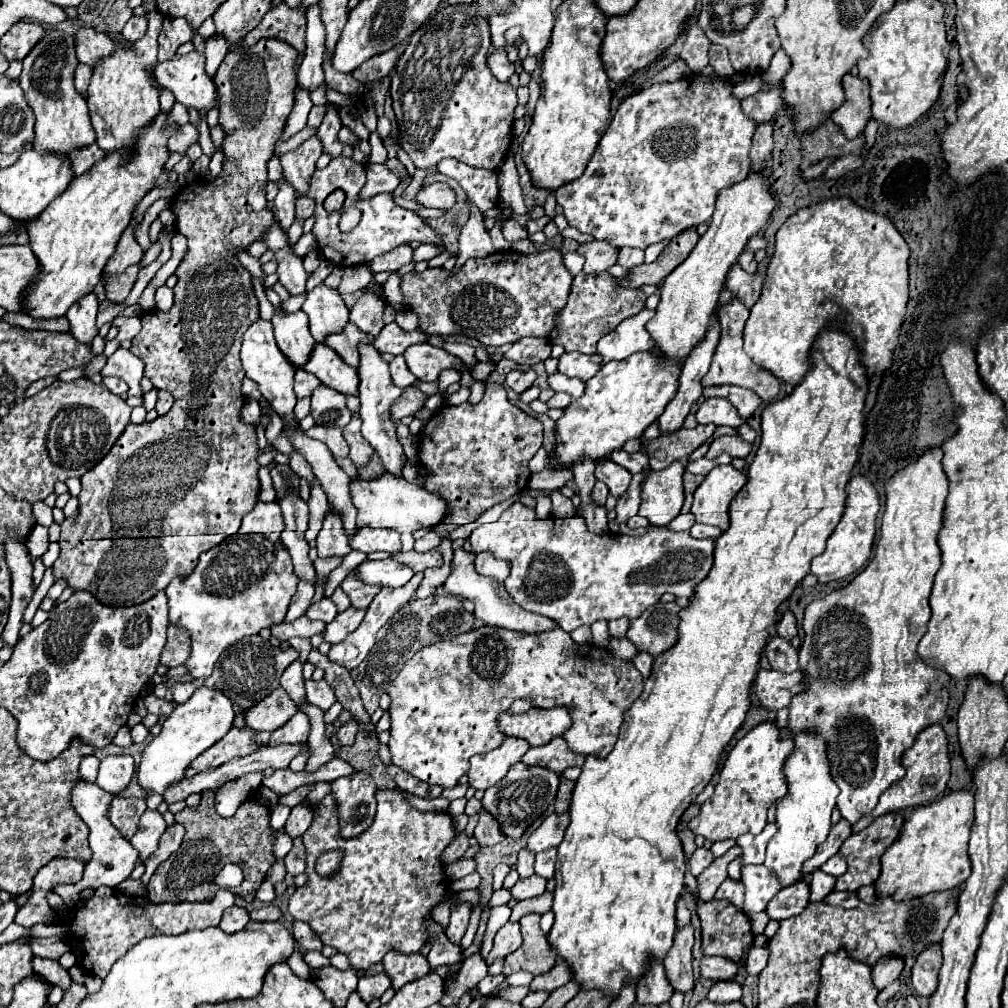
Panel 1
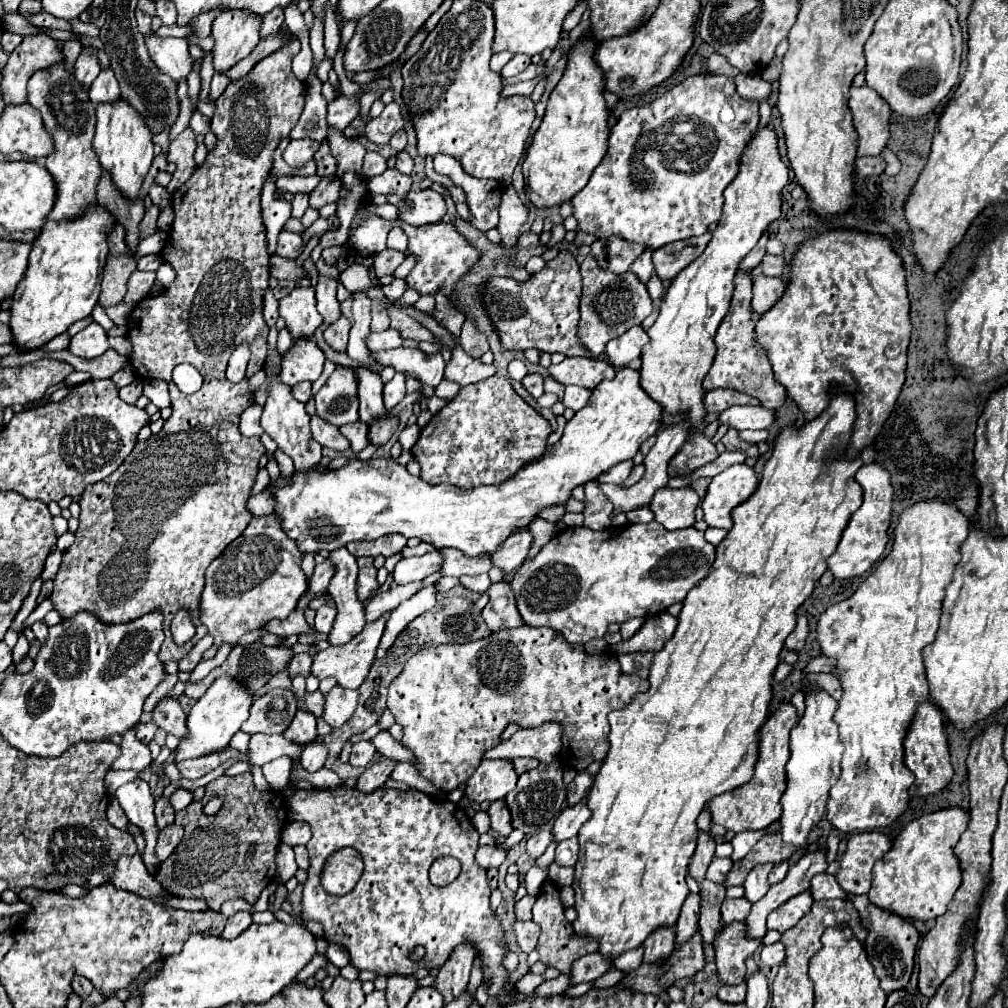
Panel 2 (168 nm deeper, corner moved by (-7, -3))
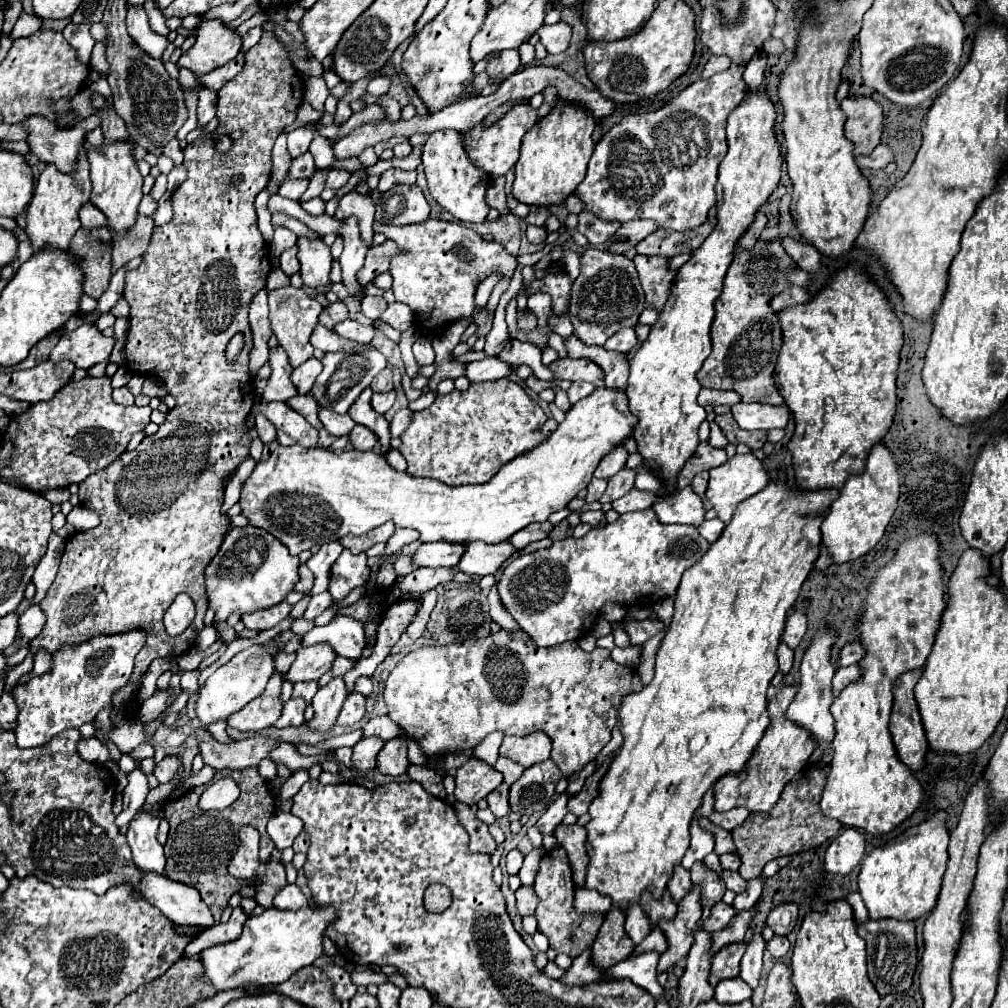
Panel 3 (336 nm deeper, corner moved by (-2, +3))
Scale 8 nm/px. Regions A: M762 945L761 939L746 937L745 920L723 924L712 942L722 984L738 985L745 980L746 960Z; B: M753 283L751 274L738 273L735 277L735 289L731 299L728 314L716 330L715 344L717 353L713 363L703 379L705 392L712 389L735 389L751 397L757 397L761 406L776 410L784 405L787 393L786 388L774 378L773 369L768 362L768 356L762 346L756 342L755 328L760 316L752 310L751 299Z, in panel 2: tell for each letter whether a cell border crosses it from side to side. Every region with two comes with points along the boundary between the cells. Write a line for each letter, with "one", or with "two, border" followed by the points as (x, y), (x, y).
A: one
B: one

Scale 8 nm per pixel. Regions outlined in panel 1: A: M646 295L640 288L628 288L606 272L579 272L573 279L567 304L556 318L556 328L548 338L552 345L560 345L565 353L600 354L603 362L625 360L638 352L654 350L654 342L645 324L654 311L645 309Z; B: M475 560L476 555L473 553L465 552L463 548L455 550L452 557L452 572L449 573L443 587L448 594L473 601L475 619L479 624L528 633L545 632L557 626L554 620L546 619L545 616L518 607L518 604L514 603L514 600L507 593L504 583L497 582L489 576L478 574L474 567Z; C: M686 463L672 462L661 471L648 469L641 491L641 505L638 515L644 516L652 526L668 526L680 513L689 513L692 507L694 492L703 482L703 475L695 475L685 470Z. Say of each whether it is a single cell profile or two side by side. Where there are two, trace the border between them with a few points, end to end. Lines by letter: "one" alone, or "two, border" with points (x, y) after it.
A: two, border (644, 309), (623, 319), (605, 333), (595, 346), (597, 352)
B: one
C: two, border (685, 470), (682, 473), (684, 500), (680, 509), (681, 512)

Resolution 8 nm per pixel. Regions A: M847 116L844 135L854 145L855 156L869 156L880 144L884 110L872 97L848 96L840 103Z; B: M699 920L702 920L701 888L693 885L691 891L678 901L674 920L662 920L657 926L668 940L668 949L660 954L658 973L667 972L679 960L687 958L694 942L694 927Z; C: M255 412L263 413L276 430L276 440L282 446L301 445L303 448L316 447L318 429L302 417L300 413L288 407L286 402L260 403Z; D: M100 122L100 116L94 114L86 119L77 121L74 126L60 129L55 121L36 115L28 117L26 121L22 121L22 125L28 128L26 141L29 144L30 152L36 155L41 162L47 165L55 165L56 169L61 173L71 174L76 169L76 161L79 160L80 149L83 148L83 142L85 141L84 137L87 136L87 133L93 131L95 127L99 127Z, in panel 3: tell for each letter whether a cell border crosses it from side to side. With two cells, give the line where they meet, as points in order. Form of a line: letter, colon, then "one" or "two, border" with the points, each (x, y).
A: one
B: one
C: one
D: one

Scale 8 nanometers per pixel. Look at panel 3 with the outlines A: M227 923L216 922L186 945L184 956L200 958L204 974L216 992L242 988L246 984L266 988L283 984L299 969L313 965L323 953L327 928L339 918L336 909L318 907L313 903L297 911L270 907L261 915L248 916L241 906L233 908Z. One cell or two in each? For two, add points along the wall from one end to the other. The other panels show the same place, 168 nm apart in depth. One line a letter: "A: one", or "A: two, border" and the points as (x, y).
A: two, border (248, 916), (237, 938), (229, 942), (209, 946), (199, 956)

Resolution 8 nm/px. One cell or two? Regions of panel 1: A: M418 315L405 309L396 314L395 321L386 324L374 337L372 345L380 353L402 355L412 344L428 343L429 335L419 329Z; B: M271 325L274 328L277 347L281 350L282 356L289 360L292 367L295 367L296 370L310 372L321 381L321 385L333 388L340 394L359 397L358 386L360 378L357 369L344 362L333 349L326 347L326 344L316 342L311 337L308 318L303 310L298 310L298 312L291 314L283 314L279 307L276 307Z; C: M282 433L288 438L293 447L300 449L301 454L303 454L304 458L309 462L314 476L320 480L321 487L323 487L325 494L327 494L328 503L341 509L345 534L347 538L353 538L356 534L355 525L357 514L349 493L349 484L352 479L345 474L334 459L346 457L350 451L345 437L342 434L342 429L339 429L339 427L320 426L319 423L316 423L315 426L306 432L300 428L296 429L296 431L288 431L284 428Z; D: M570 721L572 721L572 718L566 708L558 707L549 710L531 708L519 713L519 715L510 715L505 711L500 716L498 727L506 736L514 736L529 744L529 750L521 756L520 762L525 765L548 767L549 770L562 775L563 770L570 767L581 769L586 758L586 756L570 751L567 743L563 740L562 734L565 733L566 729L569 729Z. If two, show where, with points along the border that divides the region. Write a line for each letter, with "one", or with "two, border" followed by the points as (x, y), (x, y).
A: two, border (396, 321), (406, 331), (418, 329)
B: two, border (317, 342), (312, 347), (303, 369)
C: two, border (304, 433), (311, 438), (321, 441), (334, 457)
D: two, border (561, 736), (559, 735), (542, 745), (530, 747)

